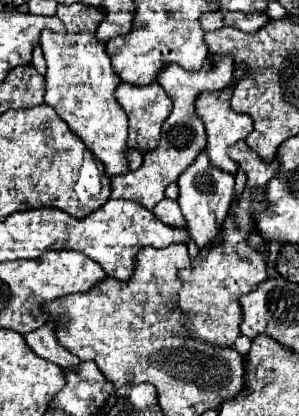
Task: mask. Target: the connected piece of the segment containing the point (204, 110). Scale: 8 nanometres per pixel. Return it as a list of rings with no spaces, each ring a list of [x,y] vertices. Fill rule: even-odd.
[[[232,86],[222,90],[222,92],[214,92],[214,94],[200,94],[196,100],[196,114],[200,116],[200,120],[206,126],[206,134],[208,134],[208,146],[206,146],[206,154],[210,158],[210,164],[226,174],[236,174],[238,170],[238,162],[234,162],[228,156],[228,148],[234,146],[238,140],[244,140],[250,132],[252,132],[252,120],[246,114],[236,114],[230,108],[230,94],[232,94]]]

